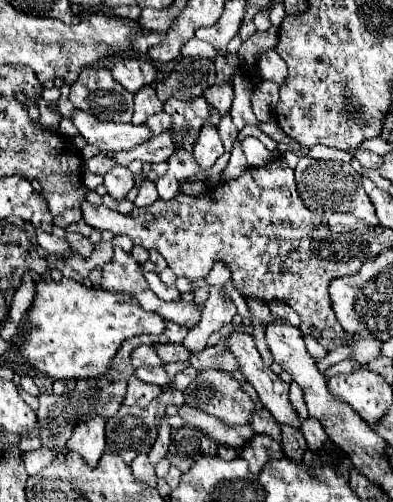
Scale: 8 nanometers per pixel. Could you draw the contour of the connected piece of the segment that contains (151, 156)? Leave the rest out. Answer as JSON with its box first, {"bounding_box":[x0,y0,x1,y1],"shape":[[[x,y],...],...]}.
{"bounding_box":[114,129,176,167],"shape":[[[166,129],[158,137],[152,137],[150,141],[138,145],[134,149],[118,151],[114,159],[126,167],[136,159],[142,163],[166,163],[174,151],[176,151],[176,145],[170,137],[170,129]]]}

